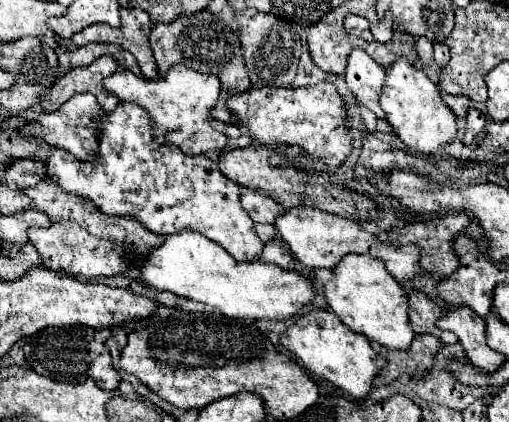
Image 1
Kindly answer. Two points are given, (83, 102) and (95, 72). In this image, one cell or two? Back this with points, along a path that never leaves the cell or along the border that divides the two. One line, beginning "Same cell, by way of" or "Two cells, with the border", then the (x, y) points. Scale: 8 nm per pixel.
Two cells, with the border (40, 110), (56, 110), (78, 93), (91, 93), (97, 99), (97, 104), (103, 109), (103, 112)

